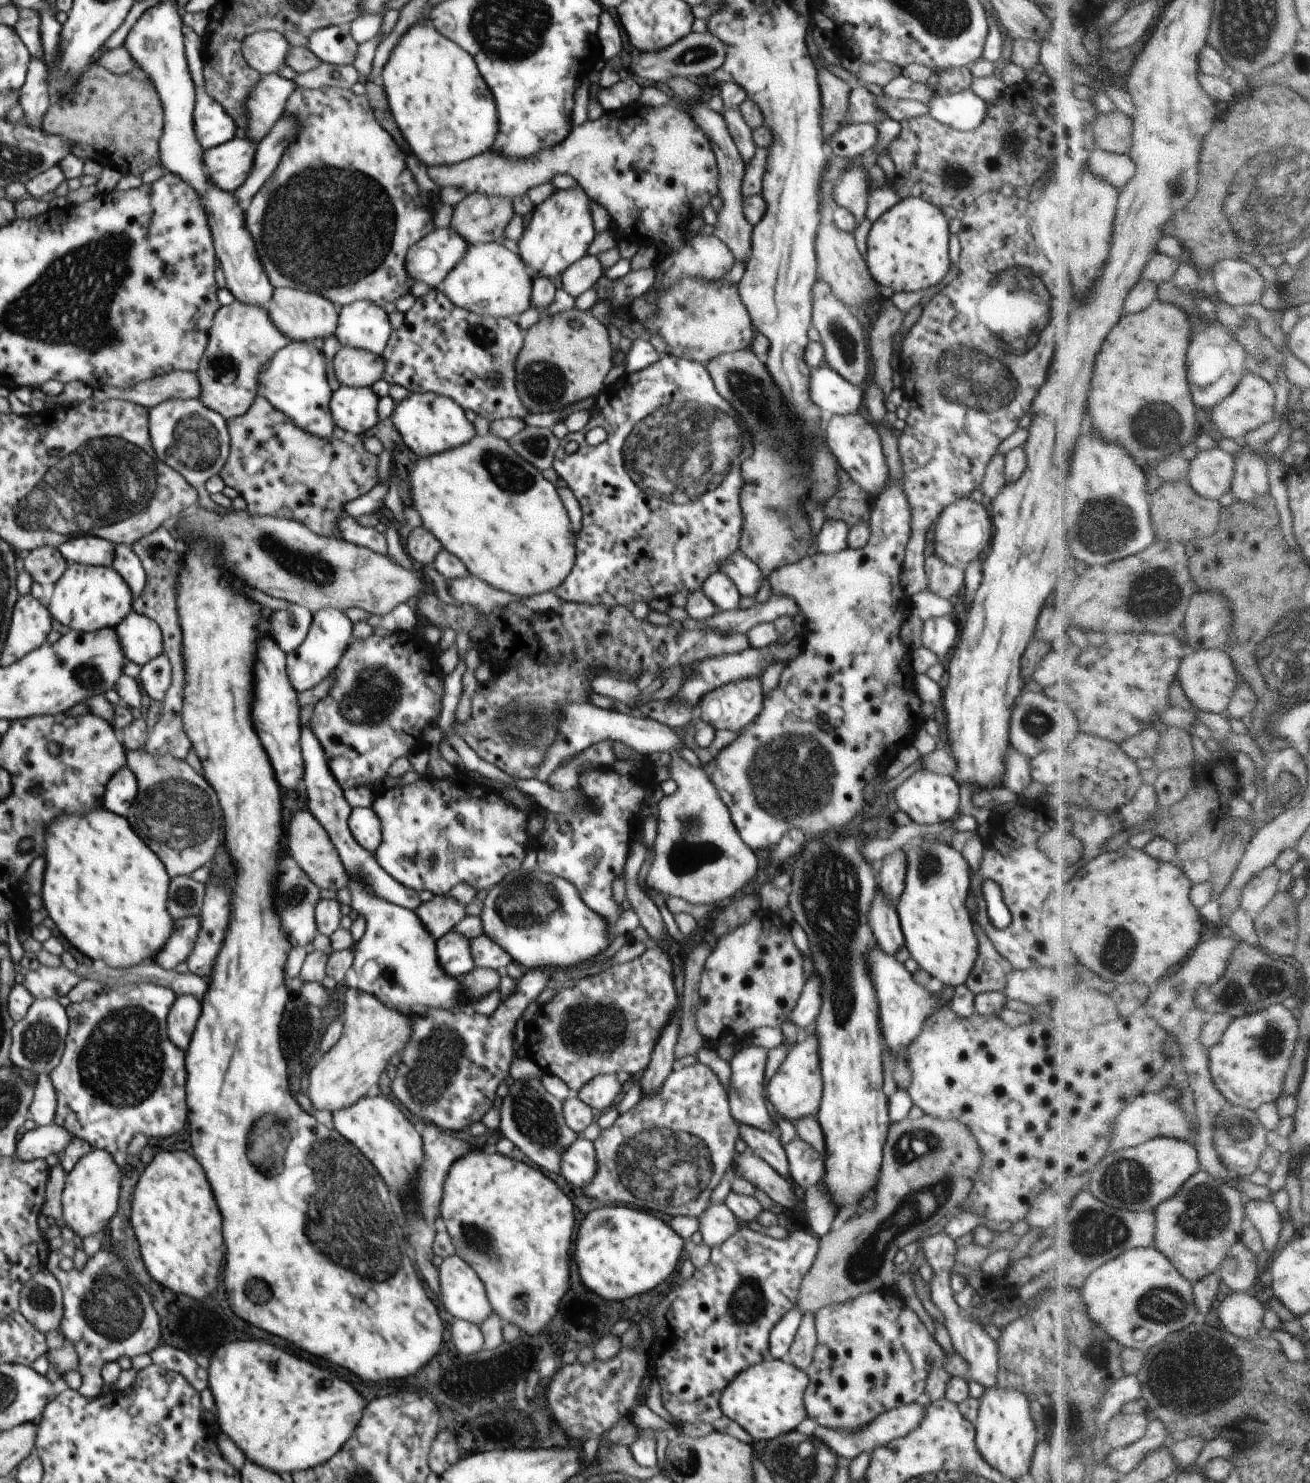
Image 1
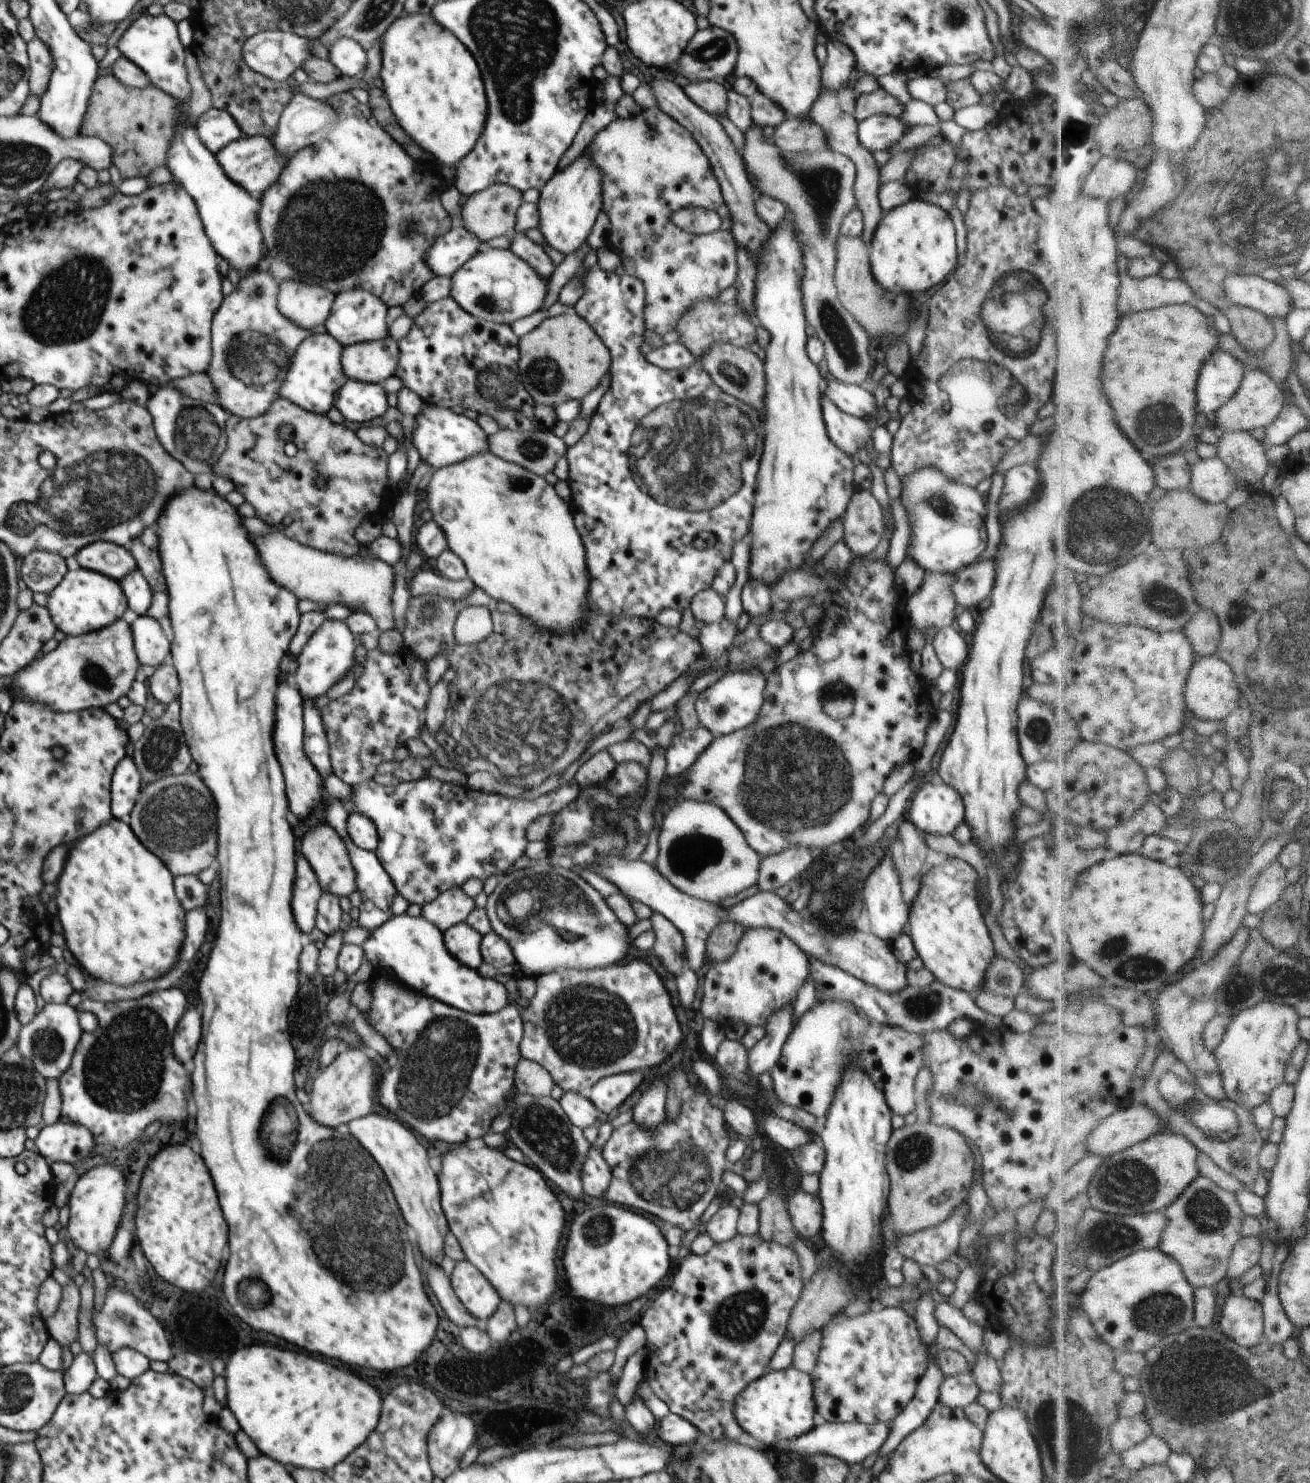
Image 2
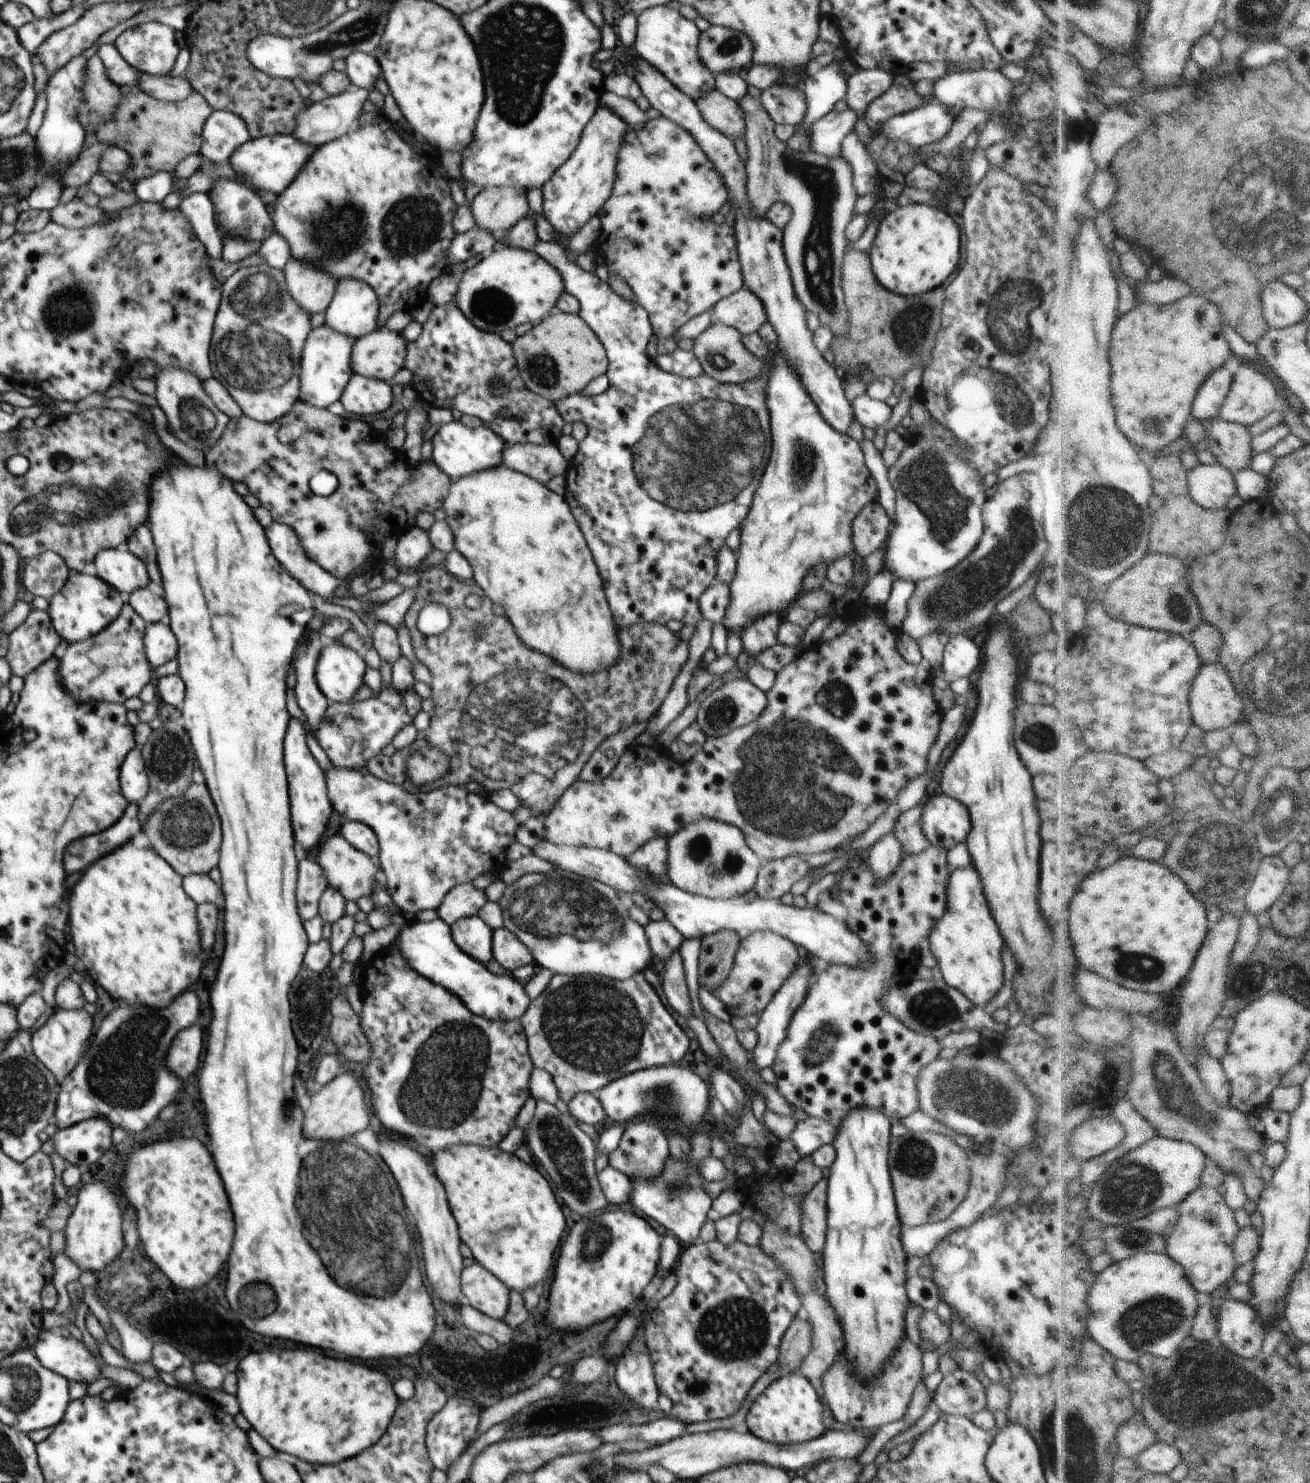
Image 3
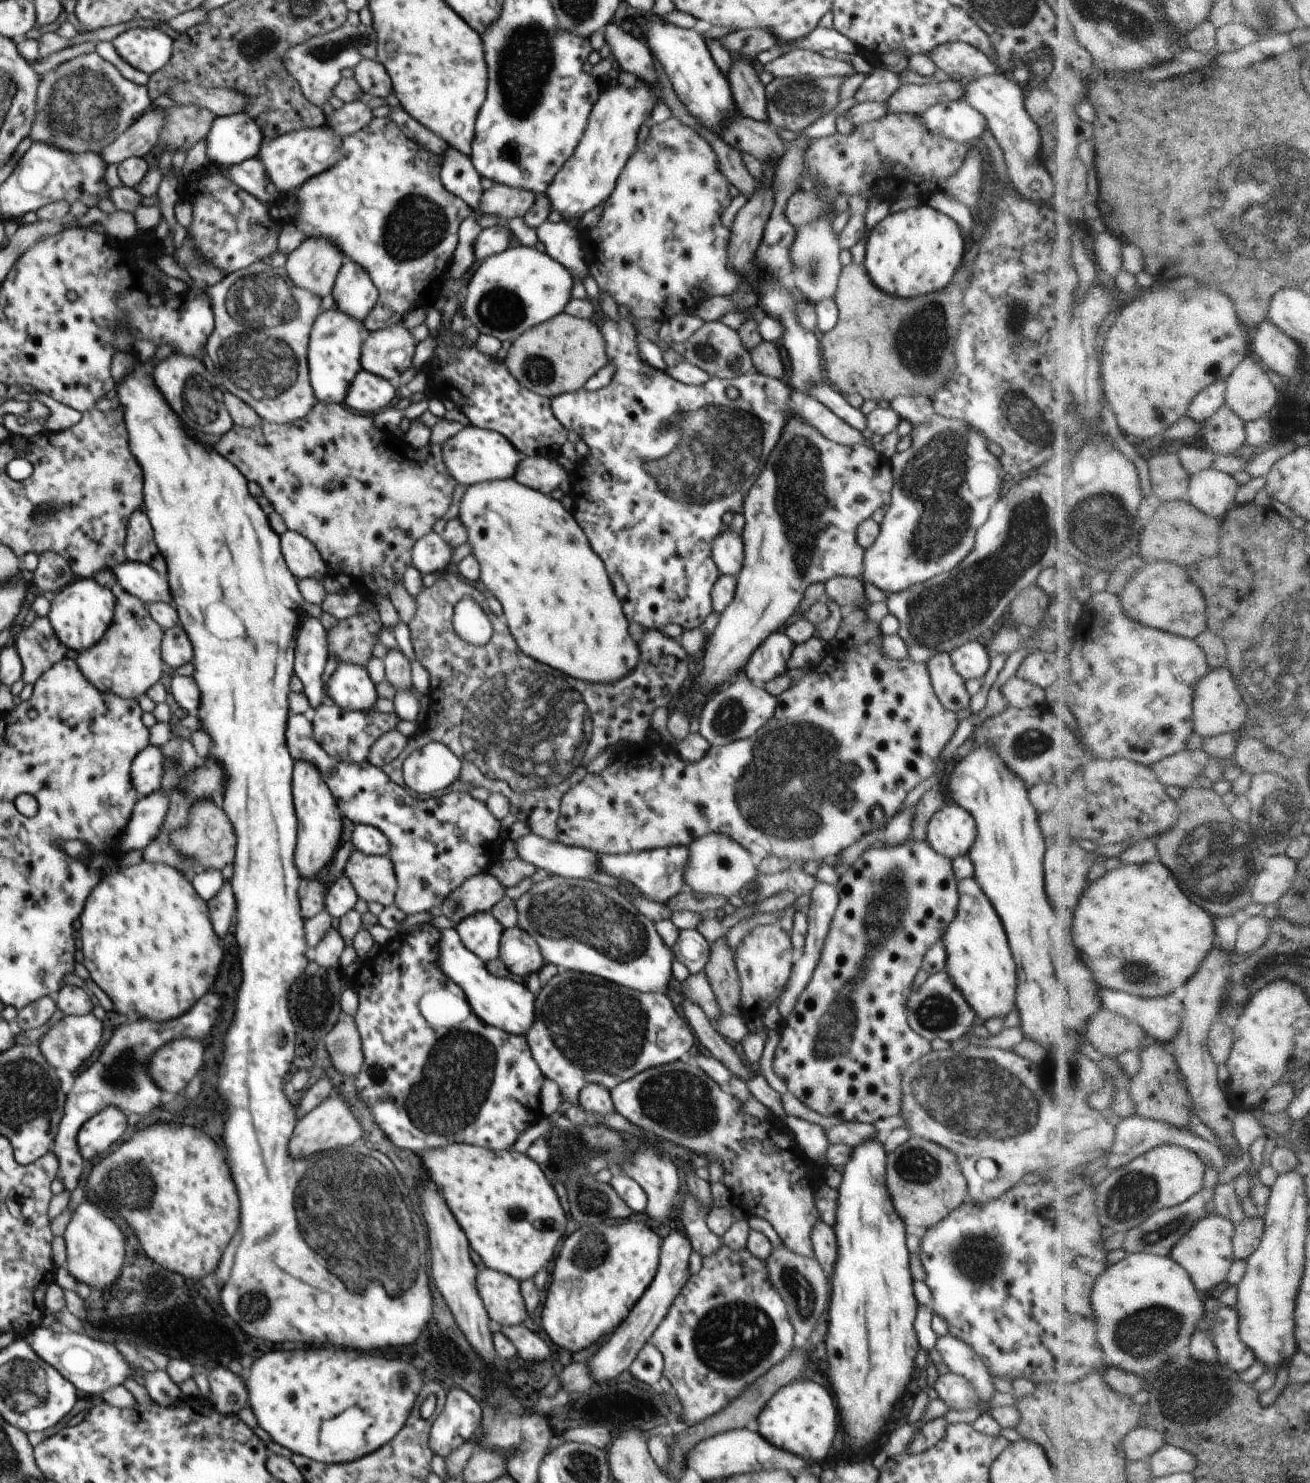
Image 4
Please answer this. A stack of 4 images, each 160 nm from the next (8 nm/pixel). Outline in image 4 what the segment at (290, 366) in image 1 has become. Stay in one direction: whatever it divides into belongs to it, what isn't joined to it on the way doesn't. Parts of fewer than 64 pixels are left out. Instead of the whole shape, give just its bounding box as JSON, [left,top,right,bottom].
[307,306,366,404]

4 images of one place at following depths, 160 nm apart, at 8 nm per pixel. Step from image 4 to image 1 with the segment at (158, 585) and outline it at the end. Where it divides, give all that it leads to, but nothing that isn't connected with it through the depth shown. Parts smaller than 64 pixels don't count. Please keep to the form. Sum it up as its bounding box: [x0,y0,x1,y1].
[58,535,115,567]

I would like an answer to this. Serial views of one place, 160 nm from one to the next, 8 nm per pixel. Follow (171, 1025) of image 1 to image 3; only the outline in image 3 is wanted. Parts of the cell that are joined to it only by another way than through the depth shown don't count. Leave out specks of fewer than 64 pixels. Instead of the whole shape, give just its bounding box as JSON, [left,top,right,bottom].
[166,1026,204,1080]

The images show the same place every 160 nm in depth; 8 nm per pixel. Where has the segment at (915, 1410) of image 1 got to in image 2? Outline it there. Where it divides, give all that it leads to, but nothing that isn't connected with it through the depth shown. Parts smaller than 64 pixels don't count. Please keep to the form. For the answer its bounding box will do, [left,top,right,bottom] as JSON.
[778,1423,891,1465]

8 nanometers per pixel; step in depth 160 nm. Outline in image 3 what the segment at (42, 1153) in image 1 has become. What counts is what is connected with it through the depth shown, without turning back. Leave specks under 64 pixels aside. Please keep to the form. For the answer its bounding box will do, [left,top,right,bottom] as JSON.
[53,1117,113,1165]

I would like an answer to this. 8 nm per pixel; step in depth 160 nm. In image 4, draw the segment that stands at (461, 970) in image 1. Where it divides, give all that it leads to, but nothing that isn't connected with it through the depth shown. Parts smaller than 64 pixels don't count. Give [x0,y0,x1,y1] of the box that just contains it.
[455,911,504,963]

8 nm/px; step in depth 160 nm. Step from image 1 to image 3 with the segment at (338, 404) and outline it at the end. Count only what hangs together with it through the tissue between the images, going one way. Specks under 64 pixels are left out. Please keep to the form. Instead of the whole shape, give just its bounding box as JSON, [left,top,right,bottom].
[340,373,394,416]

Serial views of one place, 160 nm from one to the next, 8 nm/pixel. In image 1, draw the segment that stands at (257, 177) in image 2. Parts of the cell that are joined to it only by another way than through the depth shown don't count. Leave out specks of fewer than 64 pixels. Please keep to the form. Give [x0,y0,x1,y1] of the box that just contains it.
[203,135,257,193]

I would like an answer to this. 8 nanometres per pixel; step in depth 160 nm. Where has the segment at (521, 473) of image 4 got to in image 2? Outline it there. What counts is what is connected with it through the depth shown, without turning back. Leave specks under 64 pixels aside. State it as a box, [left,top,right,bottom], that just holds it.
[488,429,567,477]

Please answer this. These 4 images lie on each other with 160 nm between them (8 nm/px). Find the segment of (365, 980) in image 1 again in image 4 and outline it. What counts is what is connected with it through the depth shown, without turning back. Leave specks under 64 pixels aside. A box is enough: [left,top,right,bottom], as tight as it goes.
[437,928,535,1036]

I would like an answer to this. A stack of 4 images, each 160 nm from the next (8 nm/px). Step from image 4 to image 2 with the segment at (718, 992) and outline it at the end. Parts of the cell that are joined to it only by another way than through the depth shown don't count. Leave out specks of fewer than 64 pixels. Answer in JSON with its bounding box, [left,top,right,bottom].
[705,922,745,963]

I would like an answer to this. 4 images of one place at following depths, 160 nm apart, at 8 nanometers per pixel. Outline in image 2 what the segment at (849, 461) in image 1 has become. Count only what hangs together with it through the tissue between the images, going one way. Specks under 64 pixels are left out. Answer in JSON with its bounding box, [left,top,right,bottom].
[821,395,872,457]

